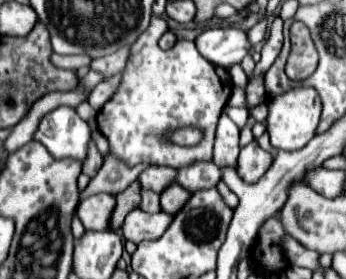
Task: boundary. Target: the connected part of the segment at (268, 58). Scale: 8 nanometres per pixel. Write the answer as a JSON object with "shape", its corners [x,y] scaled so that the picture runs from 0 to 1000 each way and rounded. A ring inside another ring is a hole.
{"shape":[[[798,61],[786,97],[780,97],[775,140],[769,140],[769,154],[757,168],[757,211],[751,211],[751,226],[740,226],[740,240],[734,240],[723,276],[763,269],[780,247],[780,233],[792,226],[792,204],[809,190],[809,176],[815,176],[815,68]]]}

